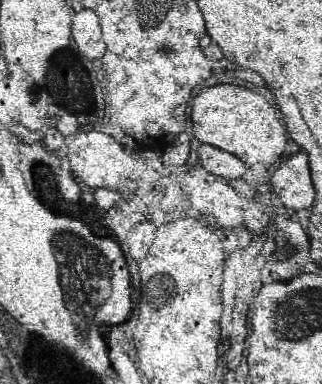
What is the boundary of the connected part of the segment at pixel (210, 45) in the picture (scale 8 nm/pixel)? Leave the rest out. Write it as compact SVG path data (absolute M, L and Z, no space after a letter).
M208 34L200 40L200 48L202 48L204 56L210 58L210 60L220 60L220 58L224 56L224 54L222 54L222 48L220 48Z

